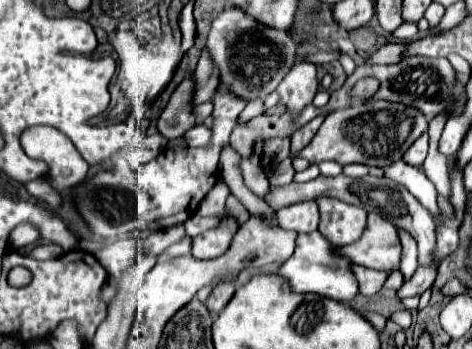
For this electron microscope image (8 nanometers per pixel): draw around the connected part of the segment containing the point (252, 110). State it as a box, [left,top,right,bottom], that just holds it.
[238,99,264,123]

